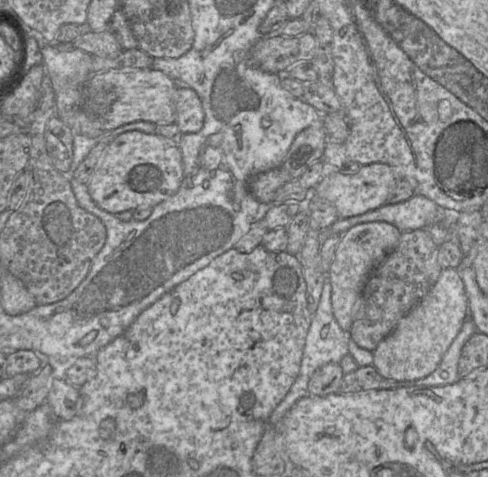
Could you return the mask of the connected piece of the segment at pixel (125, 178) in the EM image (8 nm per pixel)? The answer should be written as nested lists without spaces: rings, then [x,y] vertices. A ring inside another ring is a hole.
[[[128,131],[105,148],[88,181],[93,202],[111,214],[153,208],[178,191],[183,179],[182,154],[178,145],[156,134]]]

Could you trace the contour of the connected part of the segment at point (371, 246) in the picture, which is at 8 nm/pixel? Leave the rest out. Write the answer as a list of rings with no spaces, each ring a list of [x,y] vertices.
[[[366,222],[357,224],[342,234],[335,256],[327,273],[331,284],[331,304],[339,326],[349,333],[355,309],[370,274],[398,245],[401,232],[387,222]]]

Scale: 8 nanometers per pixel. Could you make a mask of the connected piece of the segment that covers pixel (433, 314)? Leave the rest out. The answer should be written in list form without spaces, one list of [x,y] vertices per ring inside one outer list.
[[[457,268],[442,269],[426,295],[373,351],[373,366],[386,379],[409,381],[432,373],[469,315],[468,298]]]

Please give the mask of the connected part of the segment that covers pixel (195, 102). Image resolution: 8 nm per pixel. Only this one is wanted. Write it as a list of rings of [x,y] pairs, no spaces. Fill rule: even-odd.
[[[190,87],[176,89],[175,124],[182,134],[198,132],[204,123],[204,110],[197,93]]]

